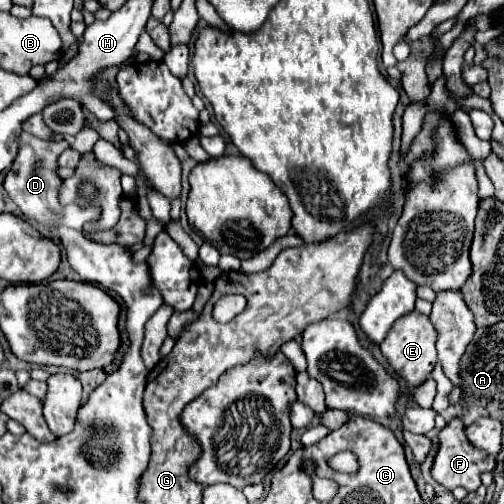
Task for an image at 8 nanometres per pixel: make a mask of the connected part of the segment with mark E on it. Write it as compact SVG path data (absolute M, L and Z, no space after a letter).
M418 310L408 312L408 316L402 316L400 320L396 320L396 324L392 324L388 336L384 338L384 342L380 344L382 354L388 358L390 366L396 370L396 374L400 378L404 378L408 382L410 388L420 386L430 372L436 366L436 330L432 328L430 316L420 314Z

